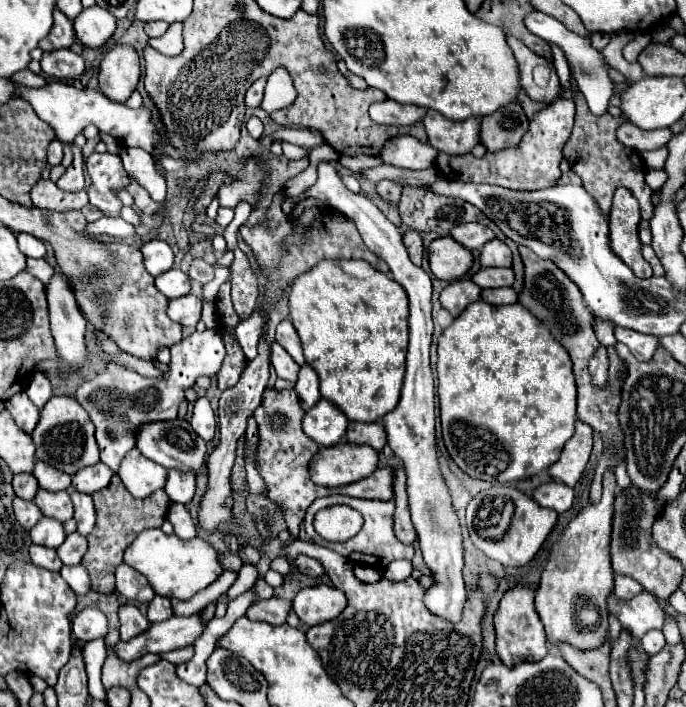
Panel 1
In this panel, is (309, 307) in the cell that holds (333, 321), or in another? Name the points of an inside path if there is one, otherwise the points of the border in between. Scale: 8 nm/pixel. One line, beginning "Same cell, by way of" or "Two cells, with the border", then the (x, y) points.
Same cell, by way of (311, 310)

